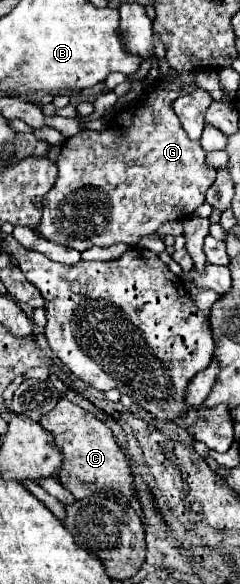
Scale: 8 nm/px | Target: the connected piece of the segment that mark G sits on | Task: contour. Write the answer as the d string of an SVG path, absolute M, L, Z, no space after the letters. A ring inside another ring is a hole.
M159 59L159 77L145 87L133 107L123 109L113 119L113 127L107 127L105 133L83 129L63 143L57 159L59 177L43 199L43 219L37 229L45 239L77 251L85 251L93 245L109 247L115 243L135 247L143 237L163 239L157 233L163 223L183 219L205 203L205 193L213 185L217 173L205 165L207 153L199 141L189 139L173 111L173 101L181 95L193 93L197 85L177 85L171 81L175 75L177 73L169 67L169 63Z

